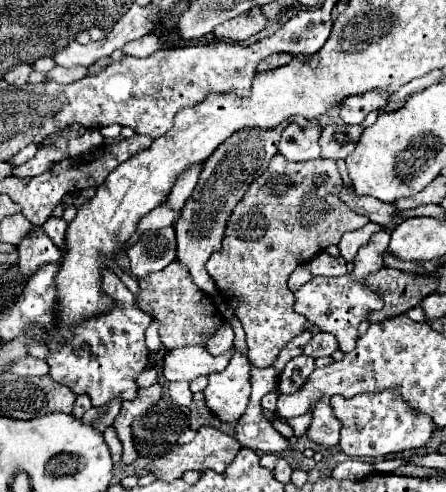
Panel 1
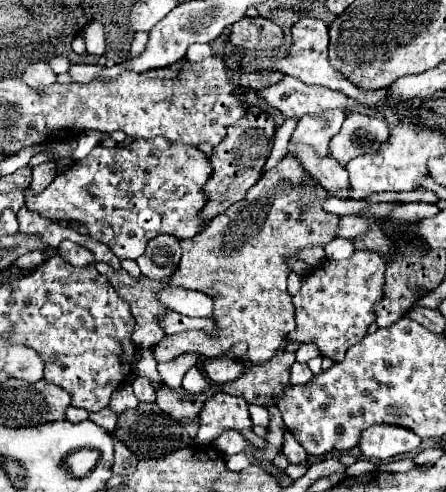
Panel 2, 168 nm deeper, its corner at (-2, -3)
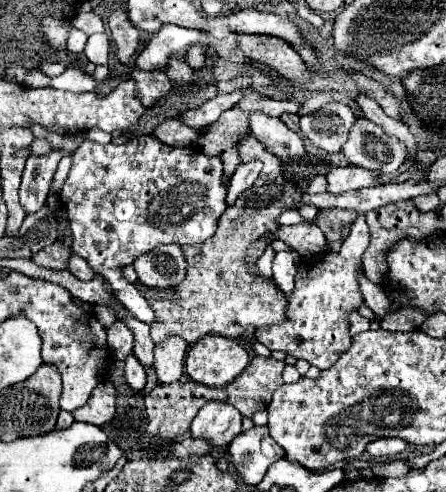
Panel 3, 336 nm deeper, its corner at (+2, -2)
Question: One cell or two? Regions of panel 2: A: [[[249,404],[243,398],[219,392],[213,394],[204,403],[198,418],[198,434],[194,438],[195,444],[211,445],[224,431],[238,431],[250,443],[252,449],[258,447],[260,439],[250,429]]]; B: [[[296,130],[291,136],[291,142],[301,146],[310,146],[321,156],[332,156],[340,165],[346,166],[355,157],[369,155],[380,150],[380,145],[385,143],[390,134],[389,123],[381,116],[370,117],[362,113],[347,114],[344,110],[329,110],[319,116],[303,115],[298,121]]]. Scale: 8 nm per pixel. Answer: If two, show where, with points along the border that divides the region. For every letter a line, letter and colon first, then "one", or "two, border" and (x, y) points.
A: one
B: two, border (347, 114), (339, 130), (329, 141), (329, 155)

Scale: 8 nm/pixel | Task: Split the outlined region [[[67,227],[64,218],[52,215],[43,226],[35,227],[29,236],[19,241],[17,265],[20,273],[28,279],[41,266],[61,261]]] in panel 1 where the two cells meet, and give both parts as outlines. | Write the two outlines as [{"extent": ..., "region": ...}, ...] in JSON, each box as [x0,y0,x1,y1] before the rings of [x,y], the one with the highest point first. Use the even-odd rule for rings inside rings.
[{"extent":[41,215,68,251],"region":[[[52,215],[41,227],[44,233],[50,237],[50,240],[58,246],[58,249],[63,251],[63,248],[65,248],[64,235],[68,227],[68,222],[64,218]]]},{"extent":[17,227,62,276],"region":[[[35,227],[29,236],[19,241],[17,246],[17,265],[20,273],[33,276],[41,266],[61,261],[62,251],[44,233],[42,227]]]}]

